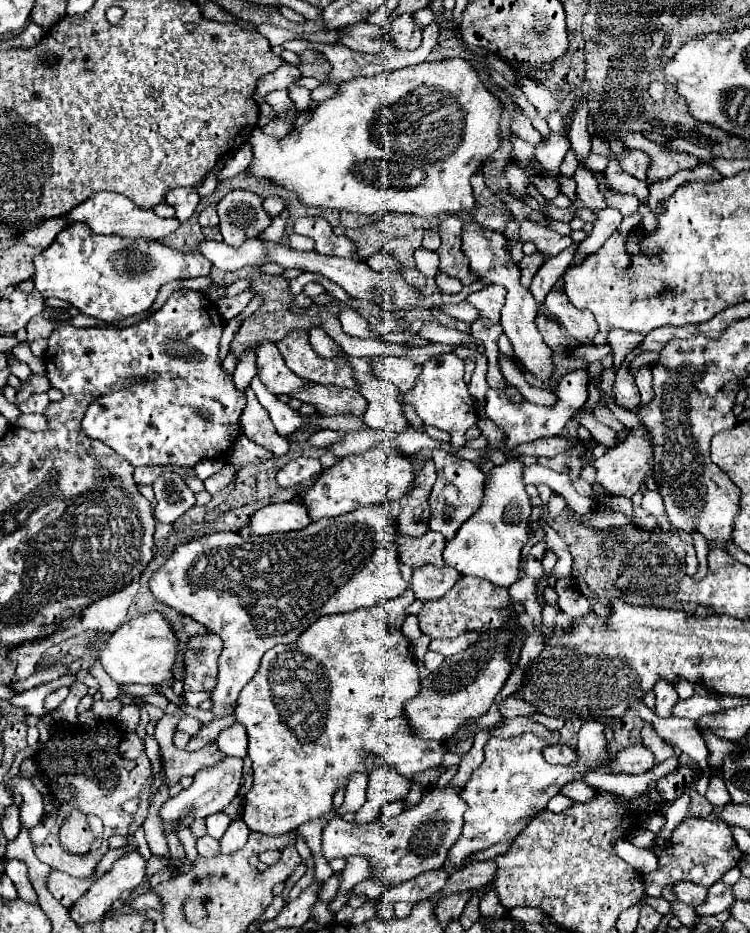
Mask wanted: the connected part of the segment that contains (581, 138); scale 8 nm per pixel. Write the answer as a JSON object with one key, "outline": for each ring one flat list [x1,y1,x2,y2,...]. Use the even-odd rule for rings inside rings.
{"outline":[[583,105,575,111,575,119,569,129,569,141,579,157,587,157,591,153,591,135,587,131,587,109]]}

